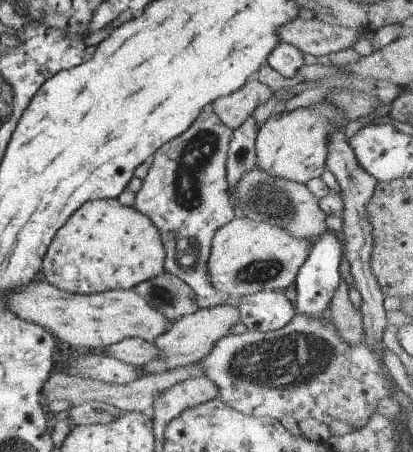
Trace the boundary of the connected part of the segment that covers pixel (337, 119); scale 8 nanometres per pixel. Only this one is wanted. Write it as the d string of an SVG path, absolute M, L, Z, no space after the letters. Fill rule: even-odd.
M326 100L268 118L256 137L256 165L274 178L286 178L307 184L309 180L321 177L327 169L330 136L334 130L342 130L346 125L344 112Z

